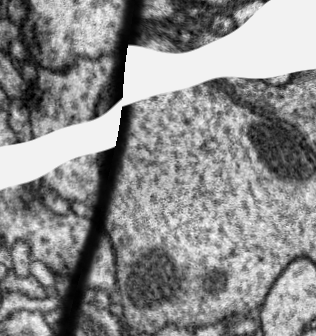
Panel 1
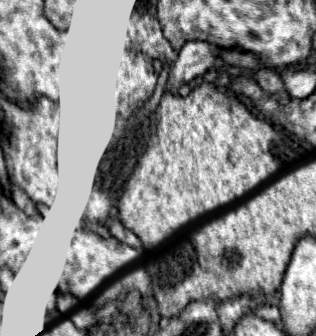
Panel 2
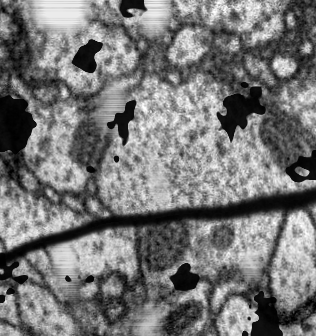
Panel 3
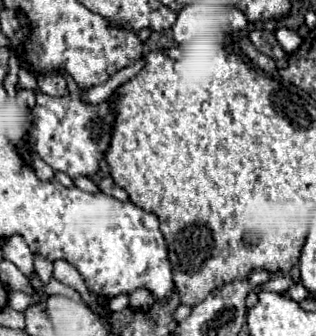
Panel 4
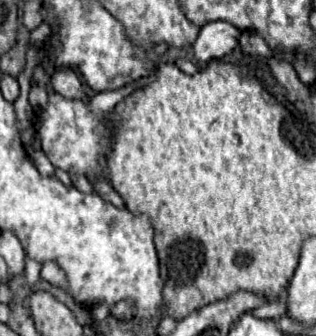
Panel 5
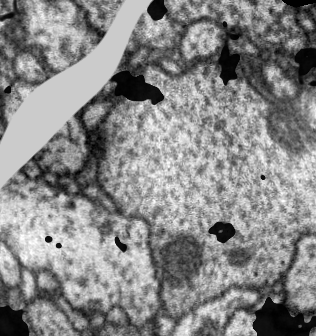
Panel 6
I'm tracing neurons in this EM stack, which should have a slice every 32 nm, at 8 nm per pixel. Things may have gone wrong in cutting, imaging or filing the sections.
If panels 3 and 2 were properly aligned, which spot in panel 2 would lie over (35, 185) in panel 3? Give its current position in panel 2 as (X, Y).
(27, 201)

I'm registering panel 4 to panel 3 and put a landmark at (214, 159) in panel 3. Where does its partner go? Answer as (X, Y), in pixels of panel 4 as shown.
(224, 127)

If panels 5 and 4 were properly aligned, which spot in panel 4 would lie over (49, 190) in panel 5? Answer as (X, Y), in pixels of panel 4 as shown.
(50, 192)

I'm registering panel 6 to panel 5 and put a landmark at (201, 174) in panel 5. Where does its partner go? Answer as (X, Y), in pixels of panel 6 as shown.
(196, 178)

